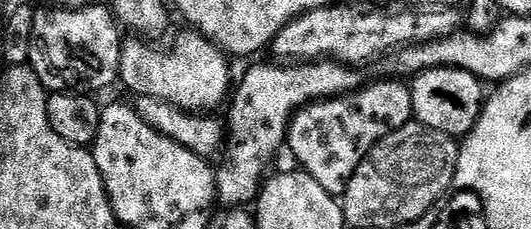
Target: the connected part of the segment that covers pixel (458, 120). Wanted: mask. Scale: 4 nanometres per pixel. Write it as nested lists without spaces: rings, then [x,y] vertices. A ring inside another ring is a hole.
[[[436,67],[433,71],[420,72],[411,80],[410,86],[412,88],[412,114],[415,122],[426,125],[430,129],[438,129],[453,137],[463,137],[472,132],[486,98],[485,84],[475,75],[466,73],[457,67]]]

